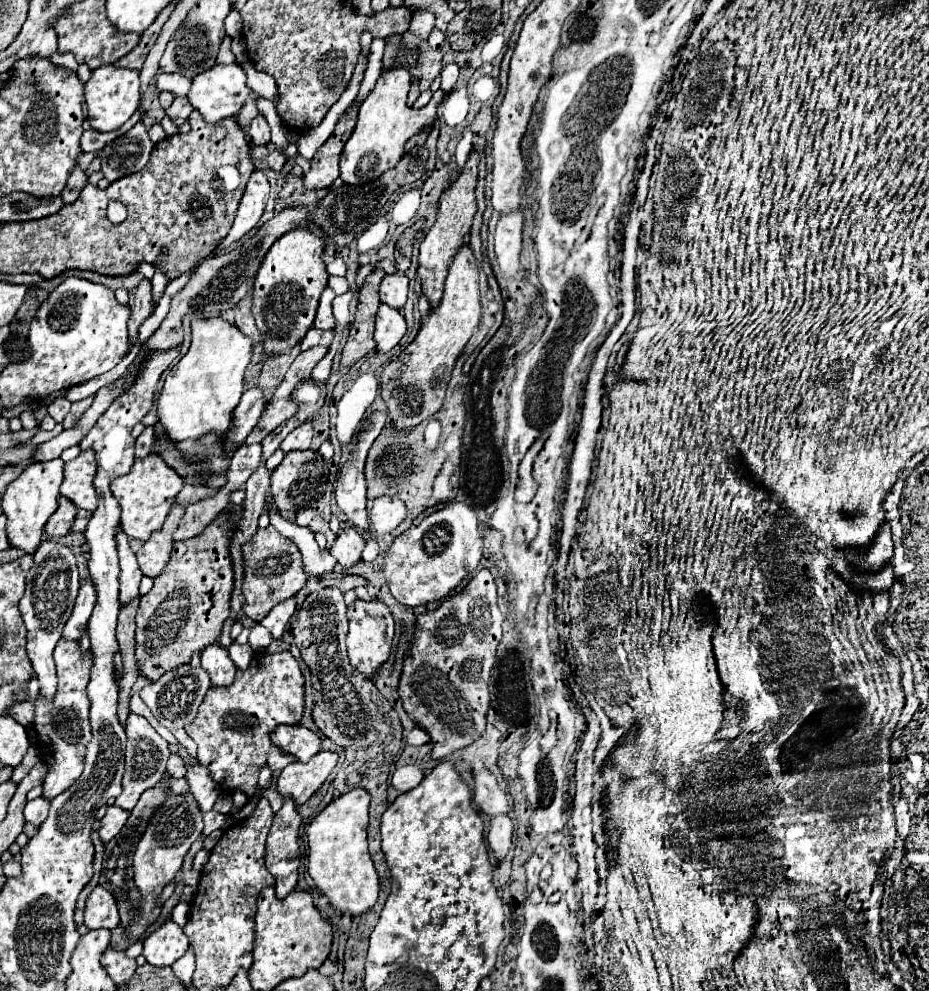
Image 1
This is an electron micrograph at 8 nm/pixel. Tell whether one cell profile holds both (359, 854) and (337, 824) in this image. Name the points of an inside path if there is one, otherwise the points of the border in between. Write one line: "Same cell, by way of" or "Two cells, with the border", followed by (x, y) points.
Same cell, by way of (349, 840)

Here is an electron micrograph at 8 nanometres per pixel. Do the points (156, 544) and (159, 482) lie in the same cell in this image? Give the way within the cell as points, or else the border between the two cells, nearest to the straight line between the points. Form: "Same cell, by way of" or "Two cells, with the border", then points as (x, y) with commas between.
Two cells, with the border (144, 542), (149, 539), (153, 531), (159, 531), (163, 527), (167, 515), (169, 515), (176, 502)

